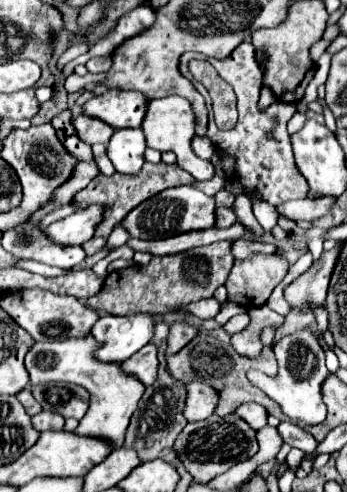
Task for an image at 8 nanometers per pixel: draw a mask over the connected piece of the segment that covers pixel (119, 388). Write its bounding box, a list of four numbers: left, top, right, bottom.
[26,335,146,449]

